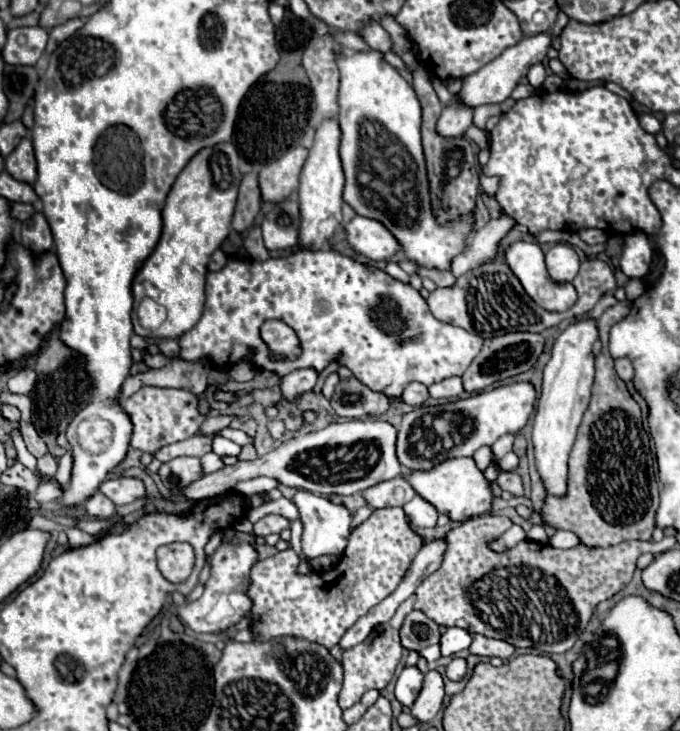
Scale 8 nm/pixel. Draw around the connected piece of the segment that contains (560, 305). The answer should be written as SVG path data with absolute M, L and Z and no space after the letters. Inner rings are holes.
M518 241L506 249L506 263L520 279L526 293L548 311L570 309L578 295L572 283L554 283L546 271L544 253L538 243Z

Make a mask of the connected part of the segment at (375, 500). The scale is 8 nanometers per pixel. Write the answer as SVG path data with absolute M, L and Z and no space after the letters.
M394 477L390 481L382 481L374 487L368 487L362 491L362 497L366 499L366 505L370 509L384 509L384 507L402 507L406 505L416 491L412 485L408 485L406 479Z

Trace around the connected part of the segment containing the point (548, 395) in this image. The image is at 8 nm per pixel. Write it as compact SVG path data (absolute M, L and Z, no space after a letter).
M584 319L568 325L554 341L552 357L544 367L544 383L534 419L532 447L534 447L534 465L544 485L544 491L554 497L564 497L568 489L566 485L568 453L574 445L576 429L590 401L590 387L594 381L592 345L596 339L598 339L598 327L594 319Z

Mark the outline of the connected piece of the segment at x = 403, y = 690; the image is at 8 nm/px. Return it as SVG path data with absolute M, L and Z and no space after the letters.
M406 665L396 679L396 699L402 705L410 707L422 689L422 681L424 681L424 673L418 667Z

